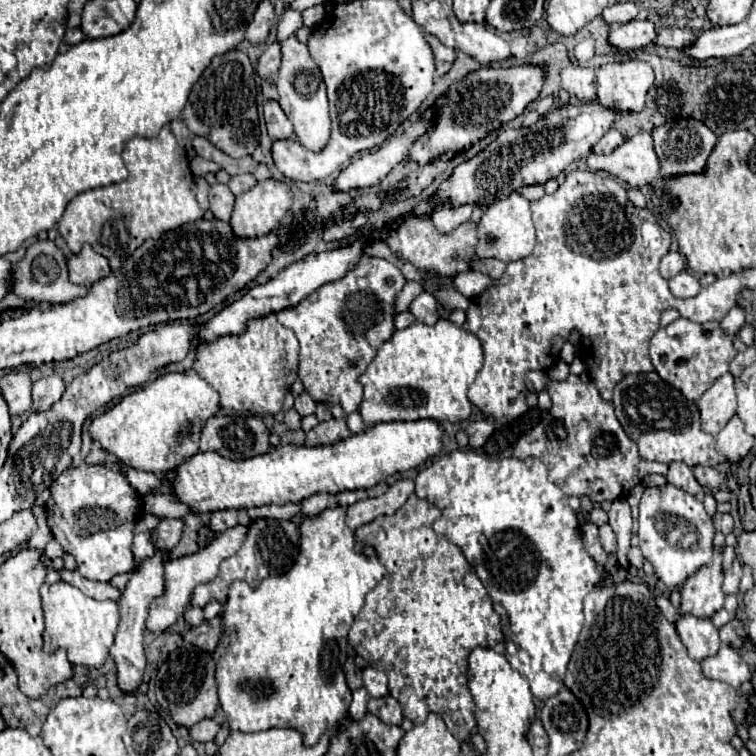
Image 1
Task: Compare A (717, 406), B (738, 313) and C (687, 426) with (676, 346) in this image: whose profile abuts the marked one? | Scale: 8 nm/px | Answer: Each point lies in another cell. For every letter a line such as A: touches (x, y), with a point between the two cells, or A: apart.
A: touches (711, 386)
B: touches (729, 335)
C: touches (673, 386)

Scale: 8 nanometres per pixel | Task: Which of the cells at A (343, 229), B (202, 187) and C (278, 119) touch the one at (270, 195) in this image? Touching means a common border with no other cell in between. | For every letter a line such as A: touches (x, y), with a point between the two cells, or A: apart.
A: apart
B: apart
C: apart

